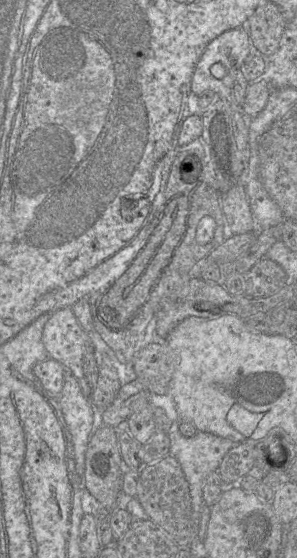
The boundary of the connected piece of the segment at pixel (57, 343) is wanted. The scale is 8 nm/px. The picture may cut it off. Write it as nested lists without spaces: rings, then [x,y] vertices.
[[[71,308],[58,310],[51,315],[44,326],[42,338],[49,357],[61,363],[66,371],[69,371],[77,379],[86,398],[91,397],[93,390],[90,384],[86,383],[86,377],[84,376],[84,355],[87,348],[93,346],[99,367],[100,353],[111,352],[108,345],[102,341],[95,330],[85,332]]]

